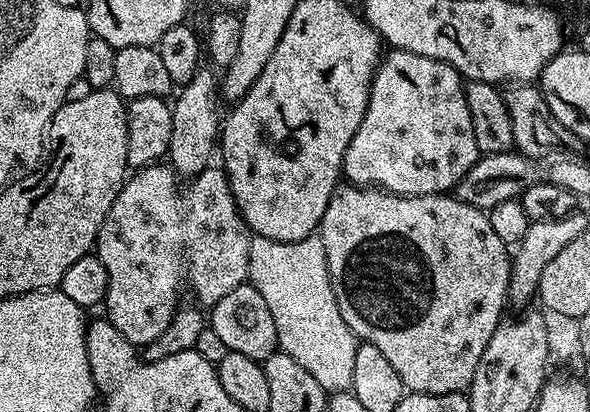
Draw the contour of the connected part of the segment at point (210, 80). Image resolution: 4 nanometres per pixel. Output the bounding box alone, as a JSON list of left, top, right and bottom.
[167,67,221,178]

